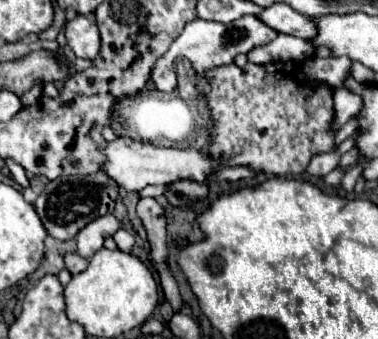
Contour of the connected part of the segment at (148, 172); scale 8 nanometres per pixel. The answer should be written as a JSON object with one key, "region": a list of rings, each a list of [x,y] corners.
{"region":[[[116,138],[114,142],[108,142],[106,146],[102,146],[102,154],[106,156],[106,160],[100,170],[106,172],[120,188],[130,192],[140,192],[144,186],[150,186],[150,184],[176,182],[180,178],[190,178],[190,180],[194,178],[196,182],[204,182],[208,172],[218,168],[216,160],[210,160],[204,152],[196,148],[186,148],[186,150],[162,148],[150,142],[138,142],[132,138]]]}

